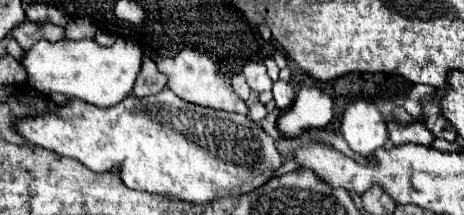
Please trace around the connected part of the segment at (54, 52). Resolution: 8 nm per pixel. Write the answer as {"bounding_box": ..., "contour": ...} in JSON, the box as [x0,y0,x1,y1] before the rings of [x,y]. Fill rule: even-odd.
{"bounding_box":[19,38,143,108],"contour":[[[119,38],[113,46],[99,46],[95,40],[59,40],[47,42],[39,40],[23,54],[19,64],[27,72],[25,84],[43,96],[63,94],[67,98],[79,98],[89,104],[107,108],[119,104],[131,94],[137,72],[141,68],[143,50],[139,44]]]}

